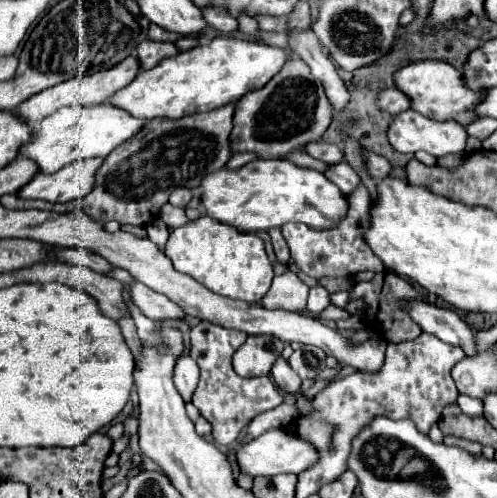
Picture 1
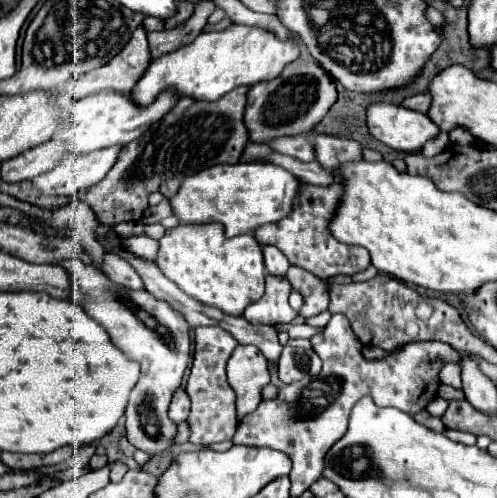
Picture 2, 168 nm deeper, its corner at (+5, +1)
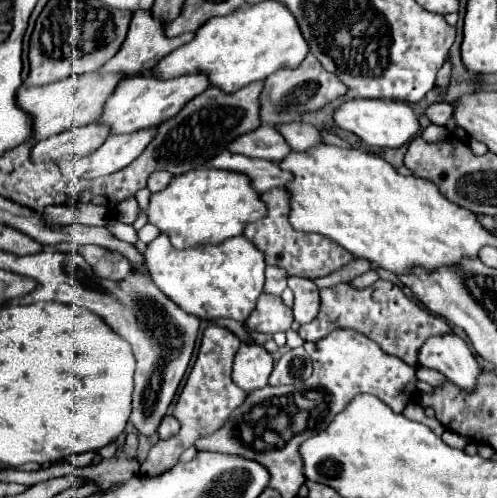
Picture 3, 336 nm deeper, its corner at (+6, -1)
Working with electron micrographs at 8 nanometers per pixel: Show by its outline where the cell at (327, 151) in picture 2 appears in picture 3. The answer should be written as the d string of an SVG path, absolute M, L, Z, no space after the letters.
M306 122L284 124L284 126L280 126L280 132L296 152L306 152L312 146L324 144L324 138L322 138L320 130L306 124Z

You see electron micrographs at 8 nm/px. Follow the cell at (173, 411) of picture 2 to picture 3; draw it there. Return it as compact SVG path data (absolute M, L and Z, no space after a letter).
M168 414L168 416L164 416L164 420L158 428L158 436L160 436L160 440L168 440L168 438L176 436L178 430L180 430L180 422L172 414Z

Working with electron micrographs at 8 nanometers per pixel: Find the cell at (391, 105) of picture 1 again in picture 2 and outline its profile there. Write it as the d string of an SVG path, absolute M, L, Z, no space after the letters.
M415 94L415 96L411 96L411 98L405 98L405 100L403 100L403 106L427 114L427 110L429 110L429 106L431 106L431 98L429 98L427 94Z

